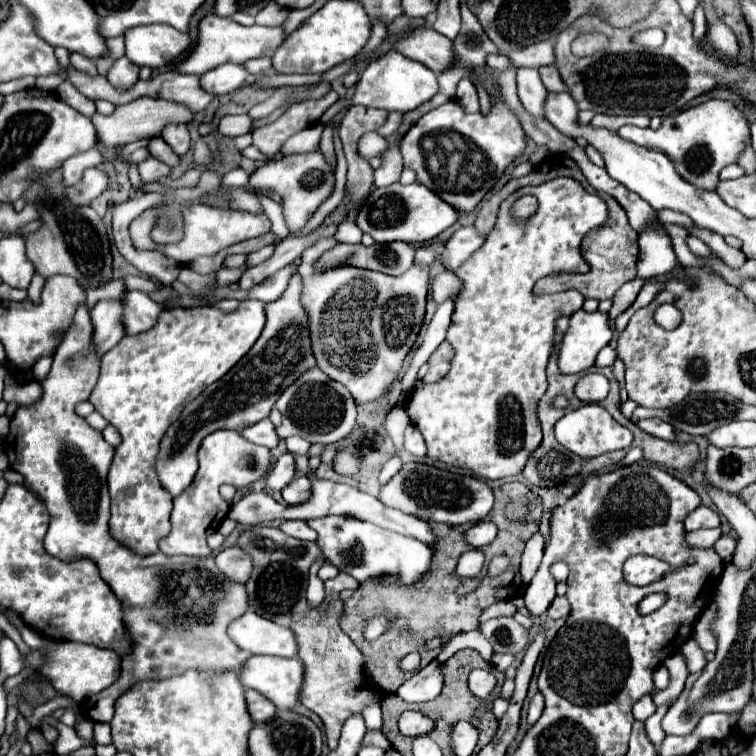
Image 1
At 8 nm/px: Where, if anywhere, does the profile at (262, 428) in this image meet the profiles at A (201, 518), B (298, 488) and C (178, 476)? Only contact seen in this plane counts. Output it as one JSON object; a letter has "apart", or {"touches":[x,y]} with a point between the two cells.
{"A":{"touches":[253,442]},"B":"apart","C":{"touches":[254,423]}}

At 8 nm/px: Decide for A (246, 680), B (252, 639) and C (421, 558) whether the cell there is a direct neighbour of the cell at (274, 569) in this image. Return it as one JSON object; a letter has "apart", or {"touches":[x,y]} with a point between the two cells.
{"A":{"touches":[302,676]},"B":{"touches":[281,625]},"C":{"touches":[322,551]}}

